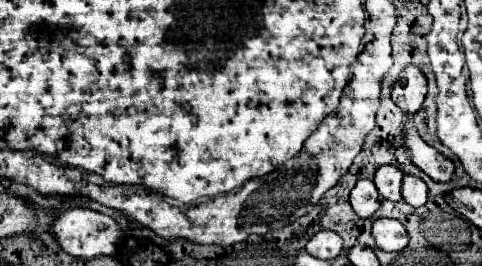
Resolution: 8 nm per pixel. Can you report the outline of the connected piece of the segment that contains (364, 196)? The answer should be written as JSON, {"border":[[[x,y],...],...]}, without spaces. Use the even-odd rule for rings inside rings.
{"border":[[[359,180],[357,186],[351,190],[349,202],[351,202],[355,214],[361,218],[371,218],[381,206],[377,188],[371,180]]]}

